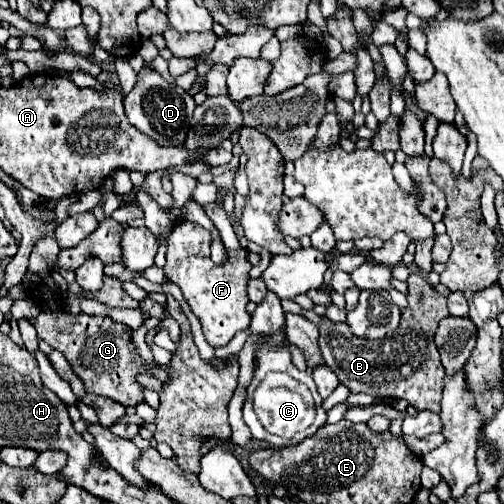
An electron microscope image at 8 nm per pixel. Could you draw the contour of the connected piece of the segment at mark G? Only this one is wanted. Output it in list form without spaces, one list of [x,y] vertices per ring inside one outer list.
[[[59,307],[55,311],[41,311],[37,317],[31,317],[29,323],[37,329],[39,339],[67,357],[89,393],[109,397],[125,407],[135,407],[143,401],[145,387],[137,381],[137,377],[153,375],[155,369],[161,369],[159,363],[147,363],[139,355],[133,343],[133,329],[113,321],[111,317],[91,317],[87,313],[73,315]]]

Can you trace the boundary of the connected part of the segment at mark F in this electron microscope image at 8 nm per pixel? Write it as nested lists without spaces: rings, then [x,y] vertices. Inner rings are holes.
[[[182,220],[169,235],[167,265],[163,267],[167,279],[181,287],[185,301],[203,325],[205,339],[211,347],[227,345],[233,335],[251,323],[251,315],[245,311],[249,303],[247,281],[251,263],[247,249],[227,249],[227,261],[215,265],[211,261],[211,233],[200,225]]]

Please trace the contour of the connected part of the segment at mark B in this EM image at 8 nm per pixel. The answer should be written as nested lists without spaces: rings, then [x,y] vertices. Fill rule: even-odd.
[[[413,273],[407,279],[407,307],[403,311],[399,327],[385,335],[385,339],[369,341],[357,339],[347,323],[333,323],[327,317],[319,325],[321,355],[329,369],[335,371],[339,381],[353,393],[381,395],[387,399],[405,399],[417,411],[441,413],[441,391],[445,369],[435,345],[435,333],[441,319],[449,317],[447,299],[437,293],[423,275]]]

